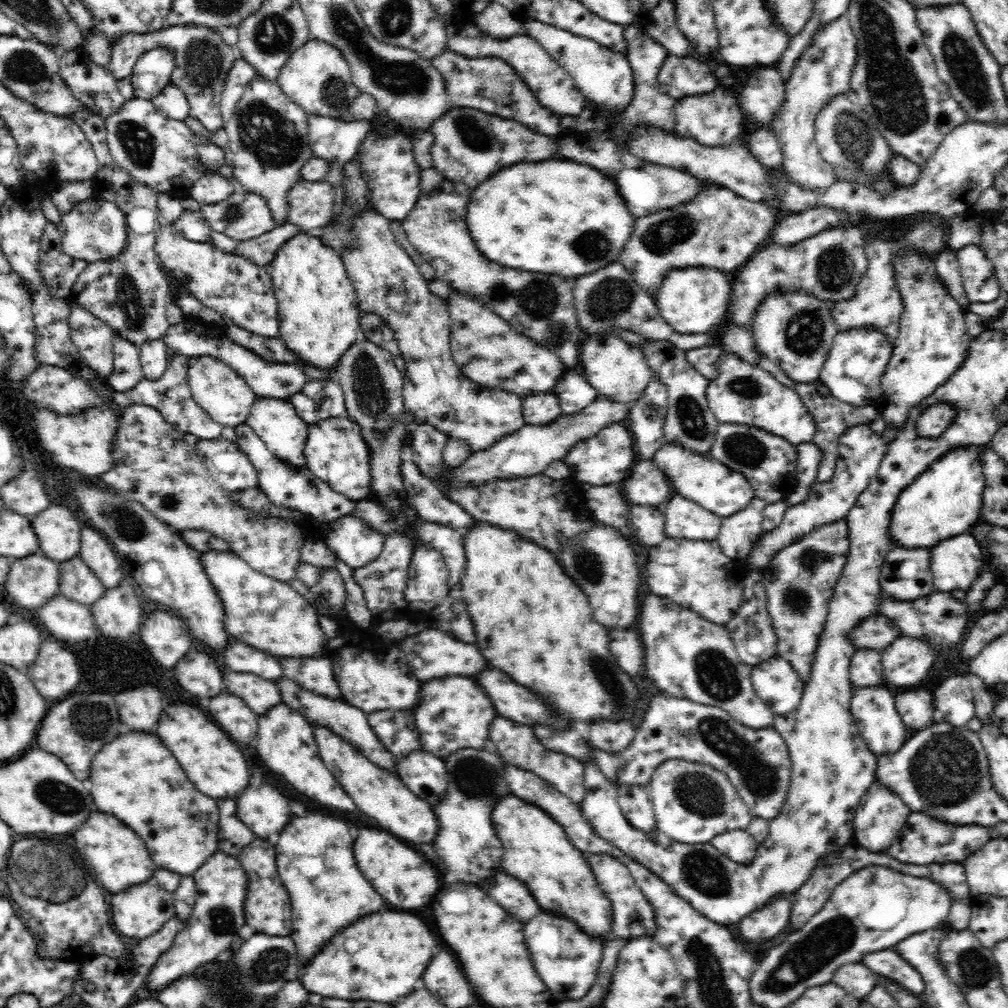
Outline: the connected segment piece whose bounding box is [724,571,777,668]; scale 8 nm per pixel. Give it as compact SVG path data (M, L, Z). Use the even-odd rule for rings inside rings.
M748 571L743 580L743 586L743 599L739 611L724 626L734 641L740 660L753 668L777 654L777 637L772 624L772 616L768 614L766 608L767 596L761 573Z

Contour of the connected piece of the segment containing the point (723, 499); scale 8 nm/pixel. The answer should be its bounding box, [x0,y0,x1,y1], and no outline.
[654,443,755,517]

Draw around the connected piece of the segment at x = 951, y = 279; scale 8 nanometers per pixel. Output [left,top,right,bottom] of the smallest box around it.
[935,249,971,310]

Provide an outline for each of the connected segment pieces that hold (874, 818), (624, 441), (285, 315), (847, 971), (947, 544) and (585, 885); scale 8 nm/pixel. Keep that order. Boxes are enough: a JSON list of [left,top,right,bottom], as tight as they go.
[[853,781,910,852],[563,423,636,486],[267,231,363,370],[831,964,878,998],[930,532,982,592],[491,792,614,944]]

